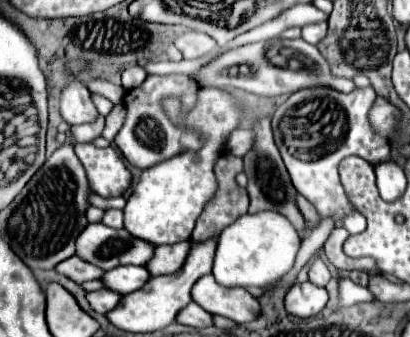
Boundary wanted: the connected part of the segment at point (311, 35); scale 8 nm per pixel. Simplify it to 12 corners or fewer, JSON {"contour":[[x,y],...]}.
{"contour":[[327,21],[305,25],[303,39],[317,45],[327,35]]}

